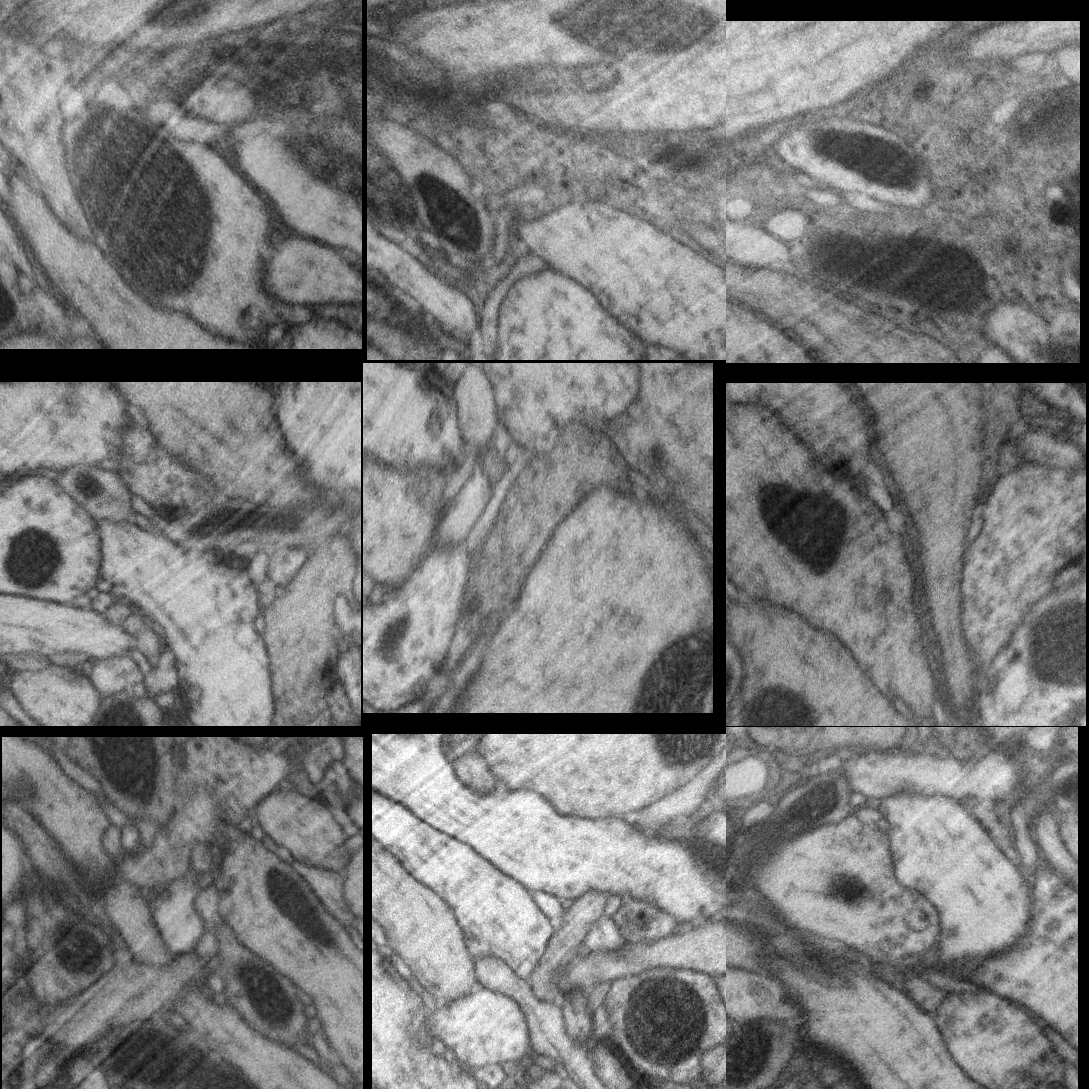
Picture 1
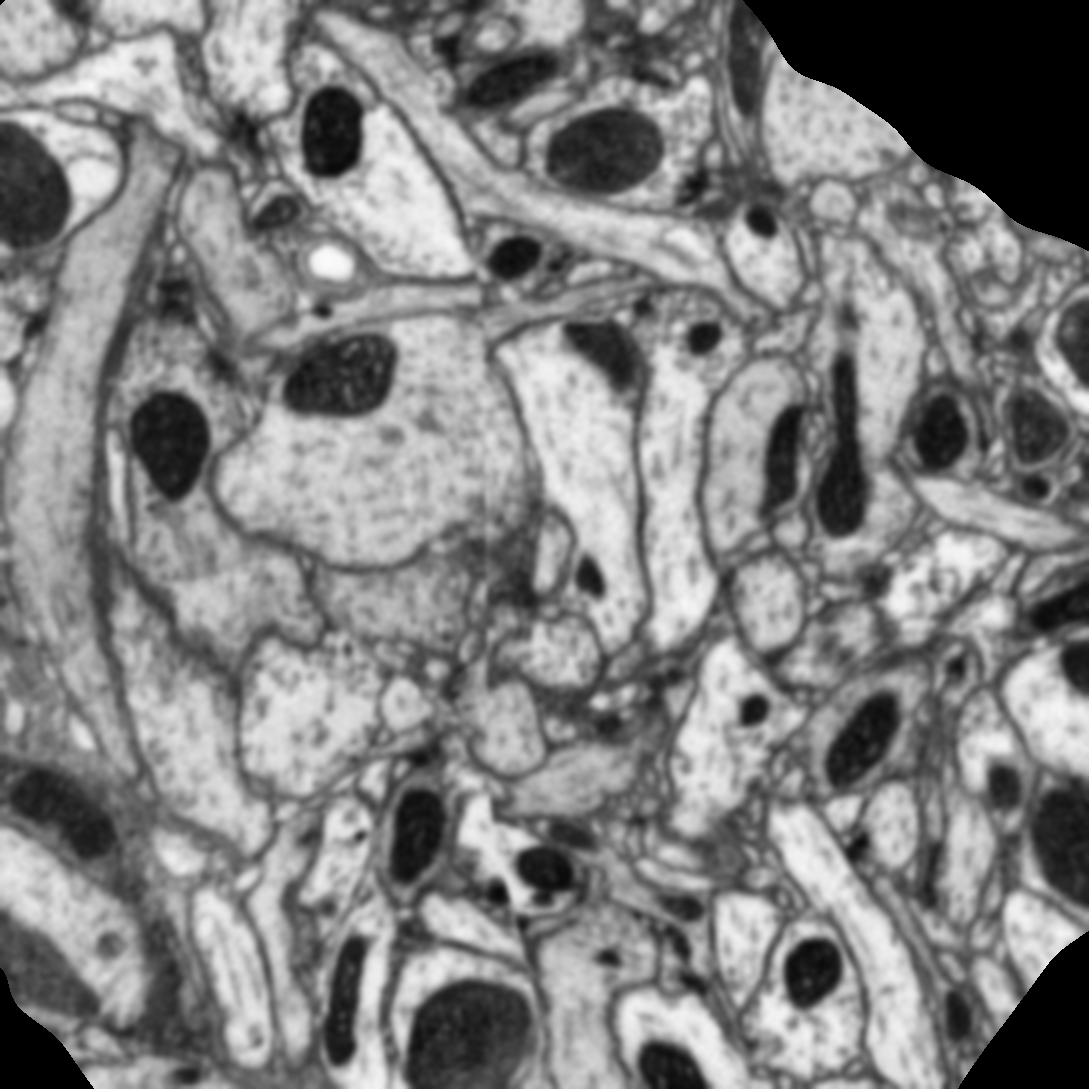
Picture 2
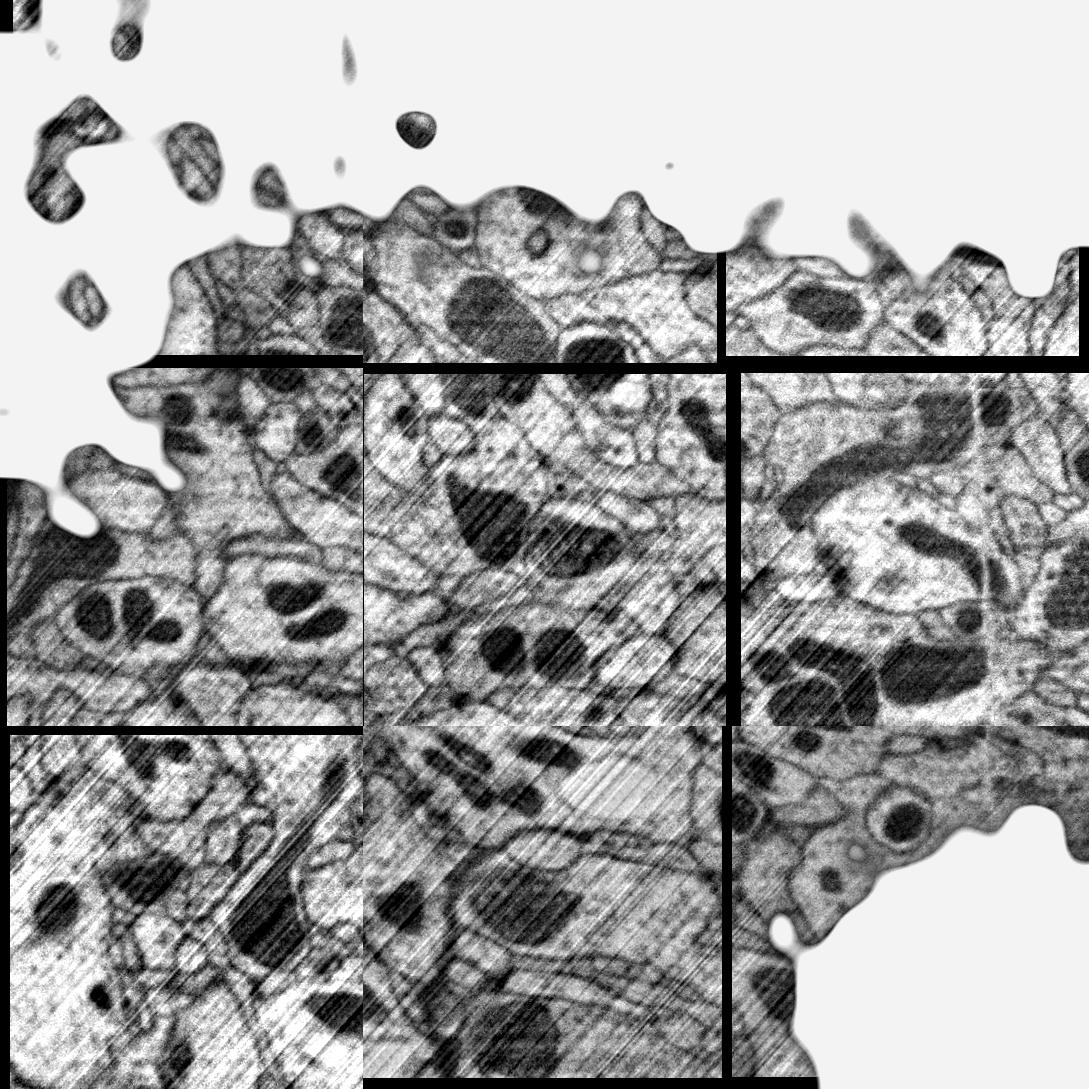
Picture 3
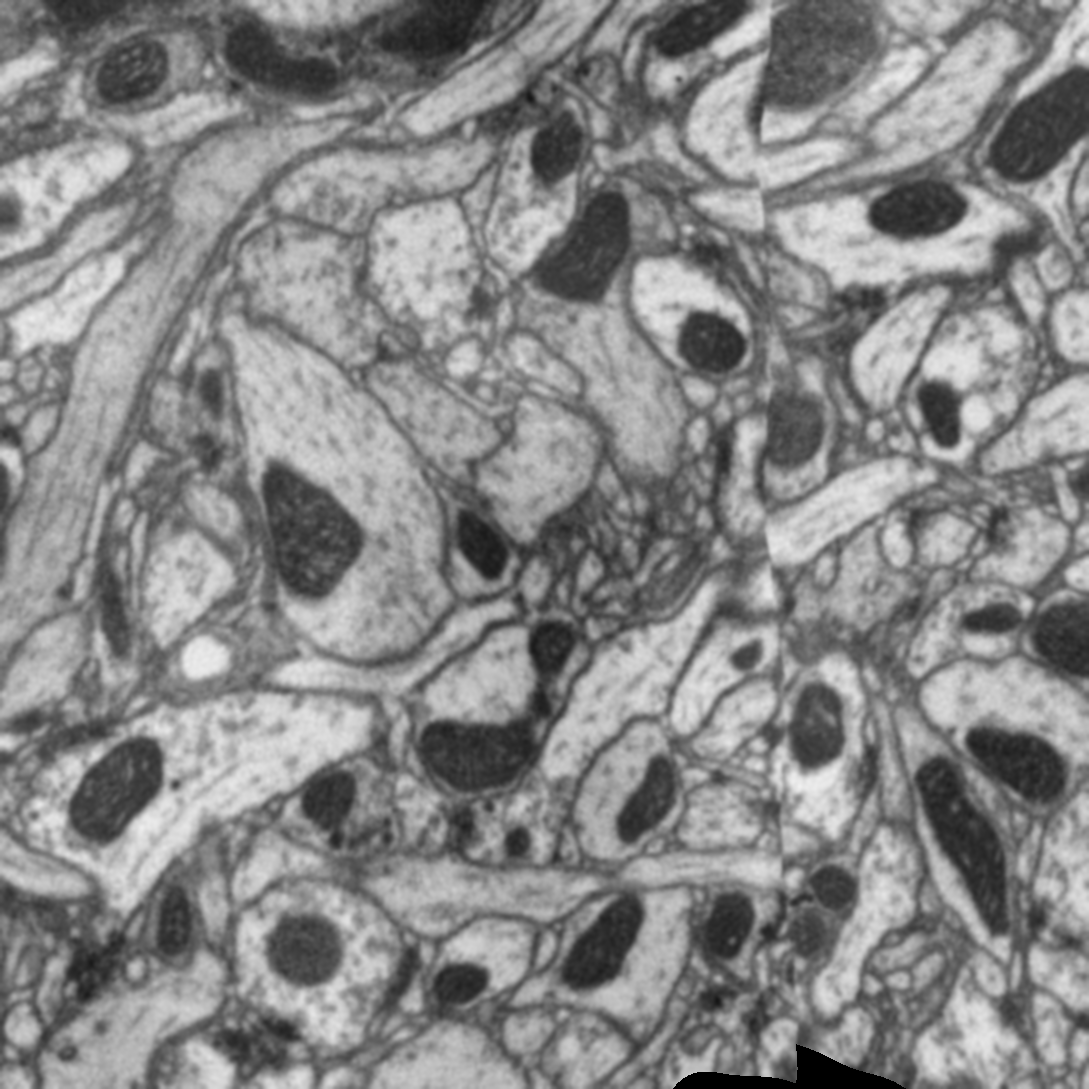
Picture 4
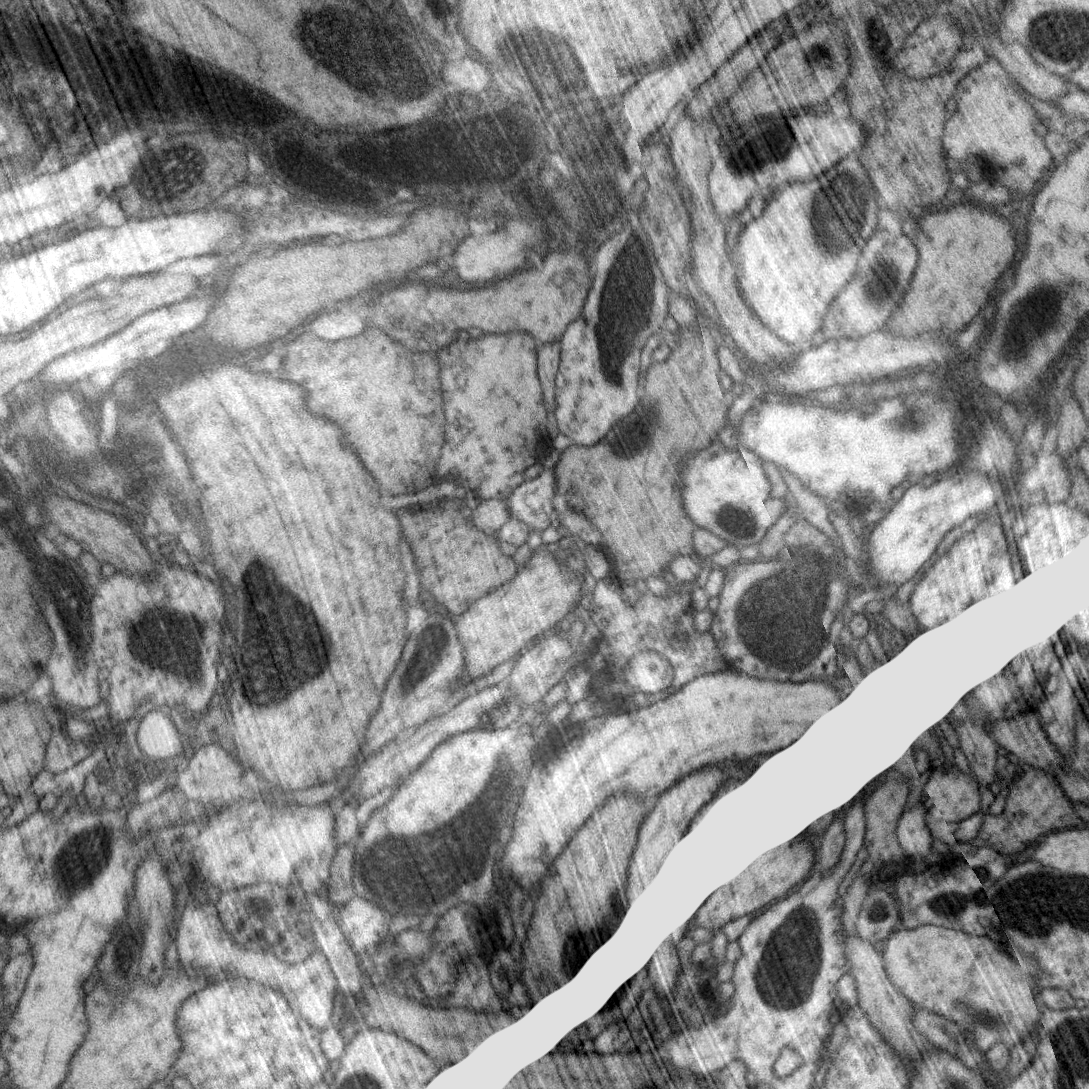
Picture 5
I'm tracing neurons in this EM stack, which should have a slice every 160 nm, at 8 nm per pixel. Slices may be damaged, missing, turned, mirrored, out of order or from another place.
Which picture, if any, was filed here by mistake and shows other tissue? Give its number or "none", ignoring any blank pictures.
3

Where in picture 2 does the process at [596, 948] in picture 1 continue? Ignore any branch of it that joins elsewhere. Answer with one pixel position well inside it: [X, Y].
[588, 270]

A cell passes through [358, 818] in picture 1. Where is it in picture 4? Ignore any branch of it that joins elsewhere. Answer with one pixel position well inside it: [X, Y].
[629, 679]

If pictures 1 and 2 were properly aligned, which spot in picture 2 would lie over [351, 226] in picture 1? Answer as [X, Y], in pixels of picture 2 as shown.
[370, 896]

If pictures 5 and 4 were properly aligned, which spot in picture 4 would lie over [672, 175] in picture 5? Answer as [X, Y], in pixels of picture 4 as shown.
[616, 51]

